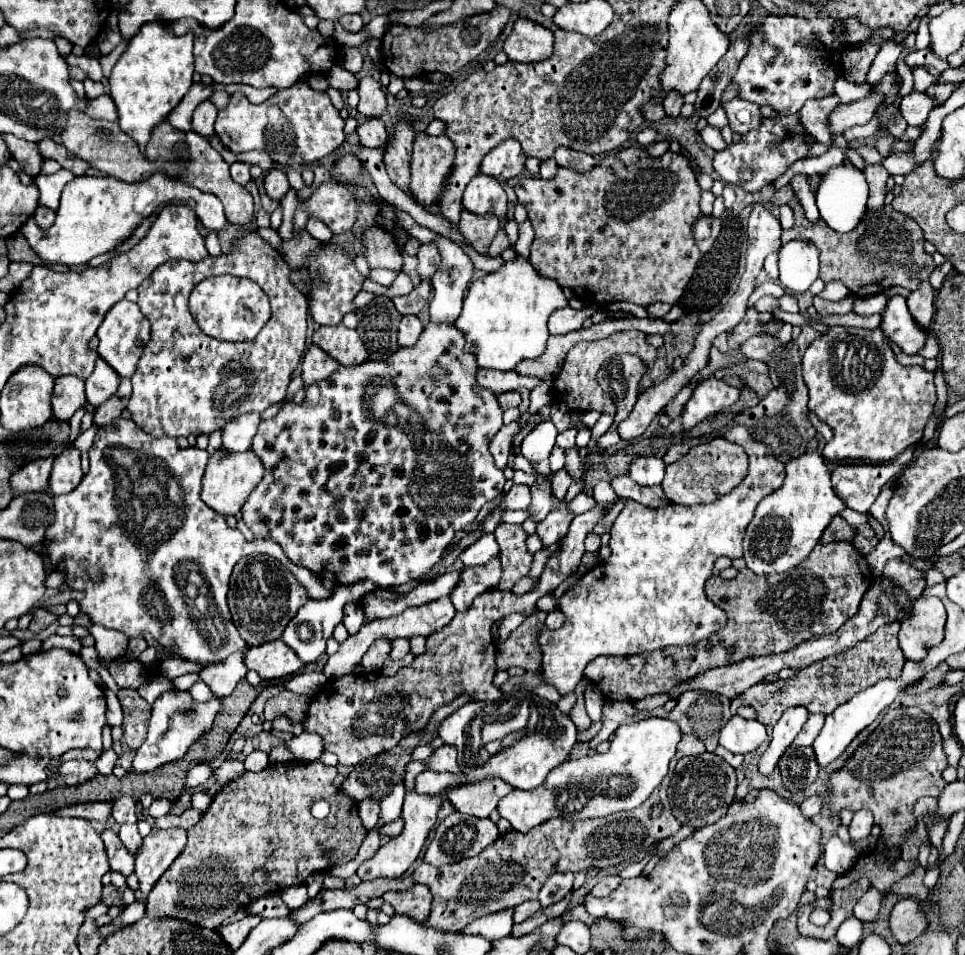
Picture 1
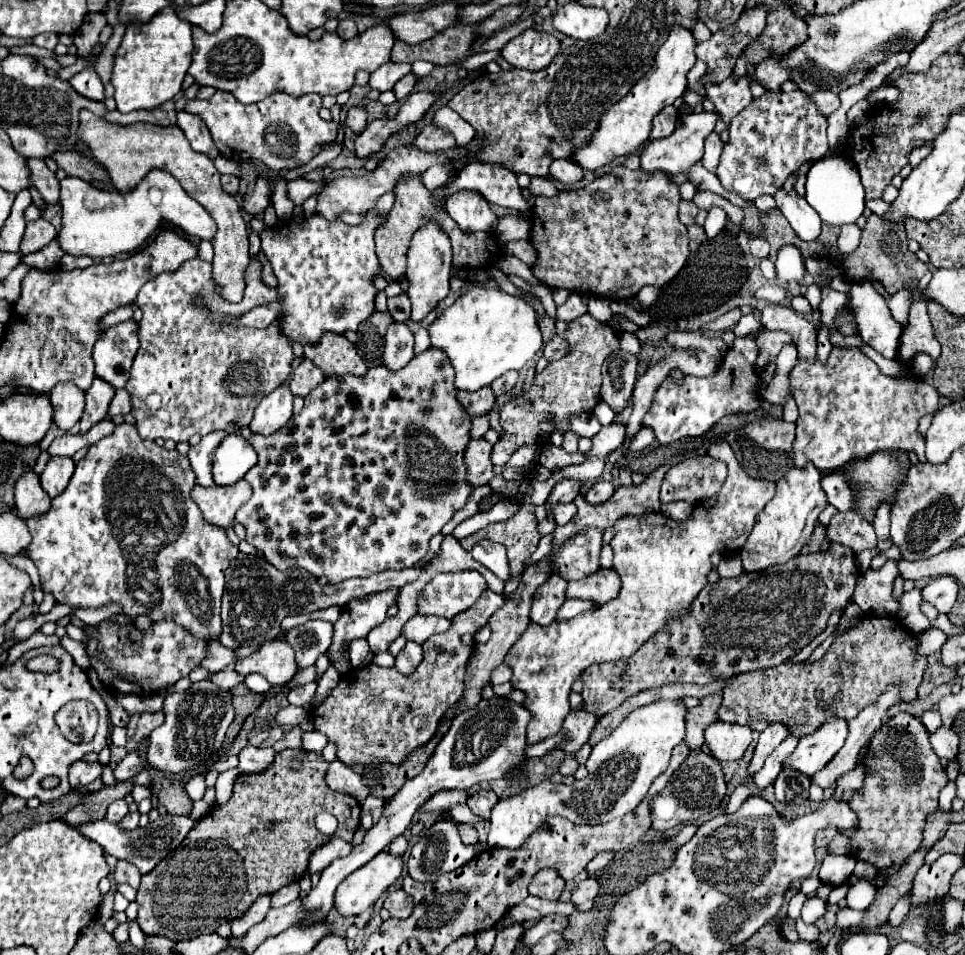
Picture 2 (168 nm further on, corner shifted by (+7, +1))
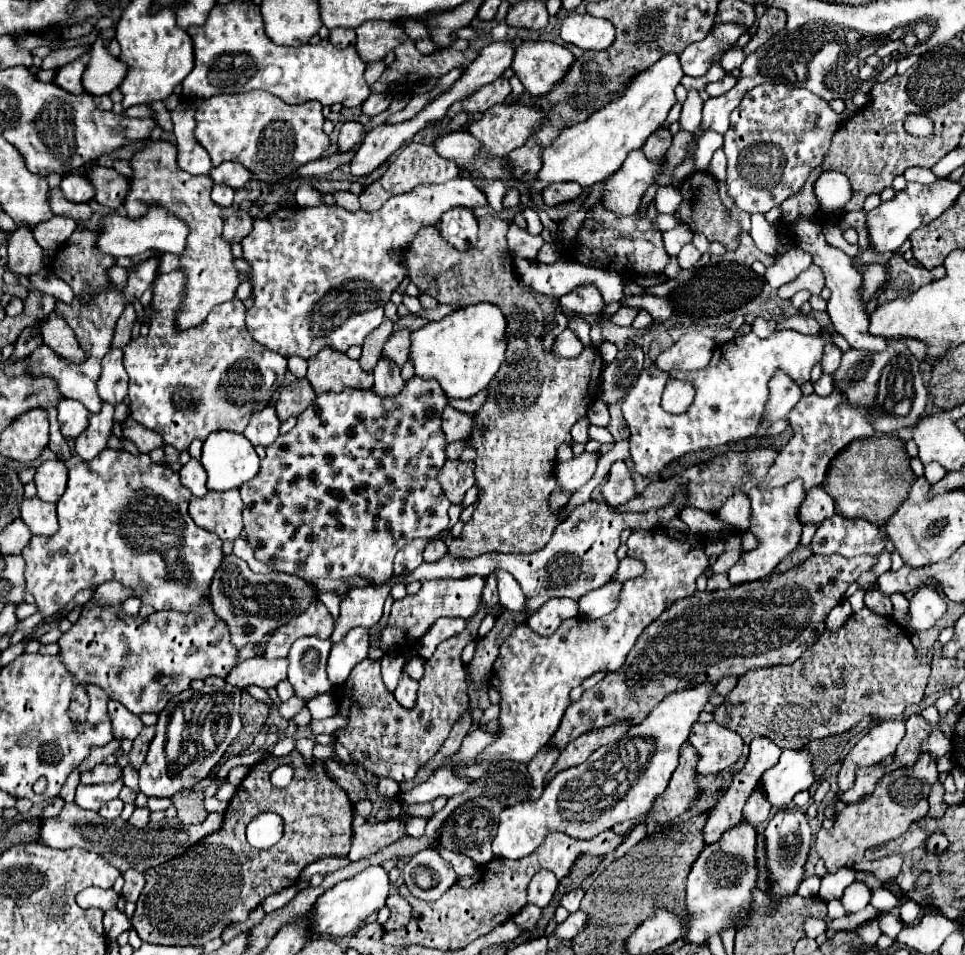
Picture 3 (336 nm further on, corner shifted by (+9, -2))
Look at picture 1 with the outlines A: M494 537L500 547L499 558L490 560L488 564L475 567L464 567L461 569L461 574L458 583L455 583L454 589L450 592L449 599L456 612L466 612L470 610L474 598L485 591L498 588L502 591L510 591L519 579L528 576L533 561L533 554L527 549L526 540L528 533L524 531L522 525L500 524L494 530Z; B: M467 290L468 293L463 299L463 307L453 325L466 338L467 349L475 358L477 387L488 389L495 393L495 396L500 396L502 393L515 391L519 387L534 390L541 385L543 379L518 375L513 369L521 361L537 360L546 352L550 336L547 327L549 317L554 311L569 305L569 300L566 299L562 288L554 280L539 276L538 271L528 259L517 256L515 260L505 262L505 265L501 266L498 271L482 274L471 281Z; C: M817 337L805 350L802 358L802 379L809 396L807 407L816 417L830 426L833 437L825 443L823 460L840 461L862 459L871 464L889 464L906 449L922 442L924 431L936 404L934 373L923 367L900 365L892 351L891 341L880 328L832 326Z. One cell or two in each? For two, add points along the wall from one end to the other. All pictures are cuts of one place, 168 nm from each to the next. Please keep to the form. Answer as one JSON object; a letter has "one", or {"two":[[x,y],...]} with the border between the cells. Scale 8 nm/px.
{"A":{"two":[[499,558],[501,575],[497,587]]},"B":{"two":[[513,370],[499,371],[493,368],[482,368],[477,371]]},"C":"one"}

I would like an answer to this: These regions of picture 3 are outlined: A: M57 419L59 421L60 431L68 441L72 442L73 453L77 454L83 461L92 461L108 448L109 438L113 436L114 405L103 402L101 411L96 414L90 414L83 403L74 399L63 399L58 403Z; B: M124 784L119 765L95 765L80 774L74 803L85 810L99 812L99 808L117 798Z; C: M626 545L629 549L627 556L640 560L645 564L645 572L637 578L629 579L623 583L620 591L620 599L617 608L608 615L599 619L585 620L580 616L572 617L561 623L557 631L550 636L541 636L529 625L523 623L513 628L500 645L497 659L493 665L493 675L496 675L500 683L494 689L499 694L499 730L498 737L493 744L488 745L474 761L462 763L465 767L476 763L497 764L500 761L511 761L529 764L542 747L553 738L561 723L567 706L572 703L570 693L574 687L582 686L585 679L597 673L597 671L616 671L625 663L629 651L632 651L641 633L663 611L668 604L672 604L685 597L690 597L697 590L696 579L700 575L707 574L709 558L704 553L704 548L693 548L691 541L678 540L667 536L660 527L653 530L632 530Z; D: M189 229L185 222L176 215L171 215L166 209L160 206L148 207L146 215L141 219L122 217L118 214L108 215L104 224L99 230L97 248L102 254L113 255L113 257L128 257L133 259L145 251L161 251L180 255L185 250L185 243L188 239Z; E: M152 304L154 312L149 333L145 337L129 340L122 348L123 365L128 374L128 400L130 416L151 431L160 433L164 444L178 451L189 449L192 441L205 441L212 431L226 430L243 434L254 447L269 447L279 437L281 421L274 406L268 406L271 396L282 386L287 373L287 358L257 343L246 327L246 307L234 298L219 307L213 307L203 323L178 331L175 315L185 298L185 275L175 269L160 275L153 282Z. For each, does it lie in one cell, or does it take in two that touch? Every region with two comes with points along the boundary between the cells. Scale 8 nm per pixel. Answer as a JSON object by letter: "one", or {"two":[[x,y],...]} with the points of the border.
{"A":{"two":[[90,414],[86,427],[71,441]]},"B":{"two":[[121,779],[119,778],[115,782],[88,784],[80,782]]},"C":"one","D":"one","E":{"two":[[267,406],[264,406],[250,418],[242,433]]}}

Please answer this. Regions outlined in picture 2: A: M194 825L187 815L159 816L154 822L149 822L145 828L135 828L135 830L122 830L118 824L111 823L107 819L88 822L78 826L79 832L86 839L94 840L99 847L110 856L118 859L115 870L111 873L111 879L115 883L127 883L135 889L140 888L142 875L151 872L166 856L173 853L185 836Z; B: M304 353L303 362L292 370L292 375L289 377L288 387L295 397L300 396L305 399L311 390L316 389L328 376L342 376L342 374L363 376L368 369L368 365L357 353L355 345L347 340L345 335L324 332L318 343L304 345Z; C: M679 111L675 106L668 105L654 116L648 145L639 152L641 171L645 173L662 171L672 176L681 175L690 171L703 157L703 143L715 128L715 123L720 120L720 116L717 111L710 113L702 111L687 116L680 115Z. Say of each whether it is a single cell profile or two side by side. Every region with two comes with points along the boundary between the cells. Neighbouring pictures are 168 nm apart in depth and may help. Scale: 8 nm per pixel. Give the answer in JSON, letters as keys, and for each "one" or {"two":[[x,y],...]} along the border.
{"A":{"two":[[118,860],[127,859],[142,874]]},"B":{"two":[[304,357],[310,359],[323,372],[325,377]]},"C":{"two":[[680,115],[669,135],[650,140]]}}

